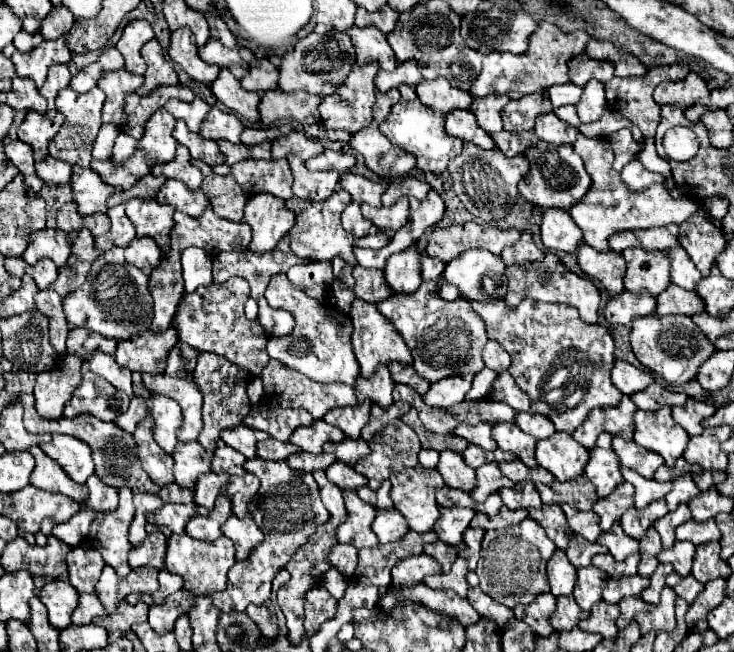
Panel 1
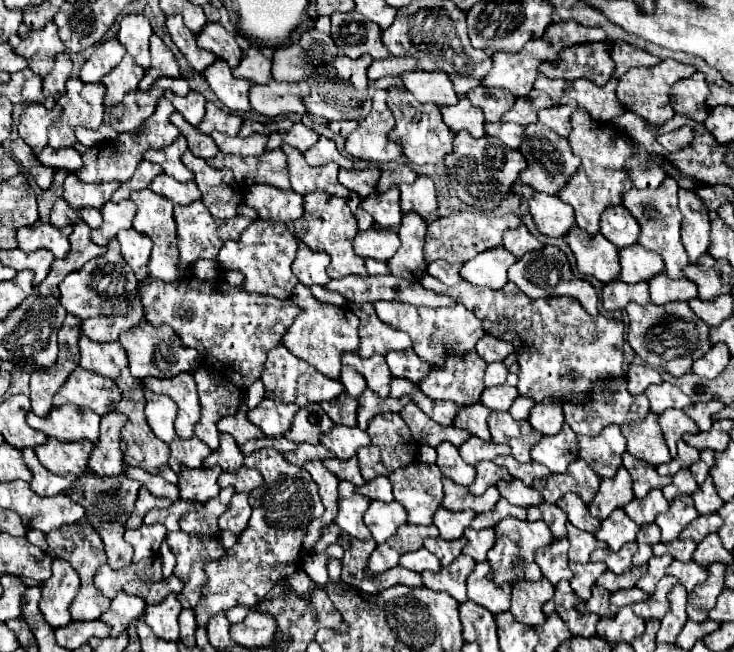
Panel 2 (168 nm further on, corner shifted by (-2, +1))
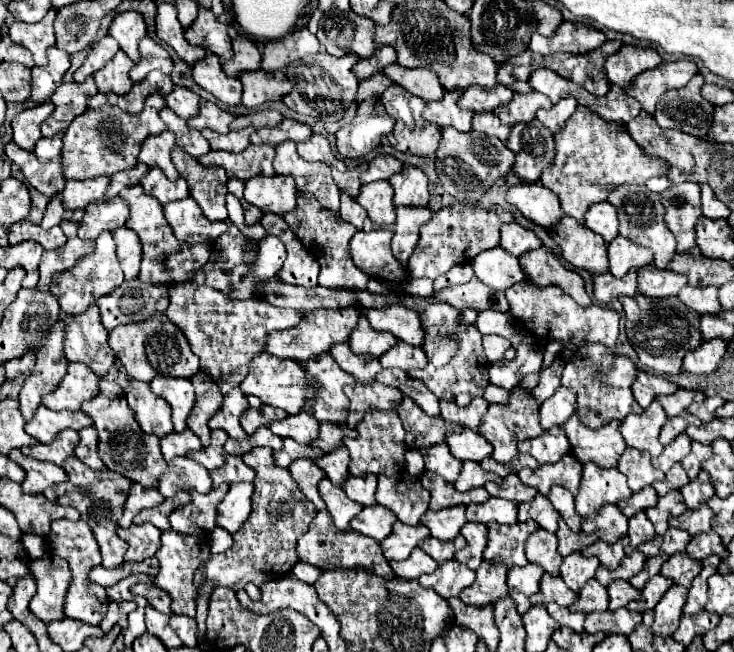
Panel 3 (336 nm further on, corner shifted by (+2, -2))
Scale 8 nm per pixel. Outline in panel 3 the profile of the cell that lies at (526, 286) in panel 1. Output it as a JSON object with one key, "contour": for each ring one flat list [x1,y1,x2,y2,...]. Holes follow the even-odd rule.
{"contour":[[542,246,538,250,524,252,520,256,520,266,526,276,526,284,532,284,536,288,558,286,568,296,572,296,574,302,578,302,580,306,588,308,592,304,582,276,576,274,574,270,564,268,550,248]]}

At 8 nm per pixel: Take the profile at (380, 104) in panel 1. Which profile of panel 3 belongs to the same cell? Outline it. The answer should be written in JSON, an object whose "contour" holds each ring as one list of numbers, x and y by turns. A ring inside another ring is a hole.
{"contour":[[368,98,360,102,354,120,336,132,338,152,344,158,364,158,376,150,392,130,394,118,388,116,380,98]]}

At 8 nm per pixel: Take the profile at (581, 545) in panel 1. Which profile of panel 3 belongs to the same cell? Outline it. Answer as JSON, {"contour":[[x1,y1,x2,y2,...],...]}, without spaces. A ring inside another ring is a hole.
{"contour":[[564,520,558,522,558,552,560,556,570,556,574,552,580,552,582,548,594,544,598,540,596,534,584,534,583,532,570,532,570,528,564,524]]}

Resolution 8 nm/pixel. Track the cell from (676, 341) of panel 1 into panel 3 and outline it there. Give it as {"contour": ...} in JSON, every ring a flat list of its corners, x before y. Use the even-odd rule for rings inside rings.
{"contour":[[624,296,620,298,626,312,626,336,638,354,638,360,656,374,678,374,682,360,688,352,694,352,700,344,700,314,692,308,684,308,676,296,664,300,648,300,648,296]]}

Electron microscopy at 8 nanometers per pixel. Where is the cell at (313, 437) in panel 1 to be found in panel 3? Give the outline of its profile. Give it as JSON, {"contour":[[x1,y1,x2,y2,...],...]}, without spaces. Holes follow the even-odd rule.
{"contour":[[300,412,296,416,286,416,284,420,270,424,268,428,280,438,294,438,296,442,312,444,312,440,316,440,318,436,318,426,320,422,312,414]]}

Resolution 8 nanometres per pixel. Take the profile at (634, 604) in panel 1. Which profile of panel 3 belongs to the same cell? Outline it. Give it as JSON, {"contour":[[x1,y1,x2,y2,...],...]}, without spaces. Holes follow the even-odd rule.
{"contour":[[616,580,608,586,608,596,610,596,610,610,614,612,632,600,638,600,640,592,636,588,632,588,632,584,628,584,624,580]]}

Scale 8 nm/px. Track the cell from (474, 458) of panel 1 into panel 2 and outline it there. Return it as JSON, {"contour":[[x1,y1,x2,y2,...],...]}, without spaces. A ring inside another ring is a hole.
{"contour":[[472,435,468,441,464,441,464,445,458,447,458,451,460,451,460,457,466,463,476,465,478,461,484,461,484,459,490,459,492,461,500,453,498,447,500,445,494,445,492,441,480,441,480,437,474,437]]}

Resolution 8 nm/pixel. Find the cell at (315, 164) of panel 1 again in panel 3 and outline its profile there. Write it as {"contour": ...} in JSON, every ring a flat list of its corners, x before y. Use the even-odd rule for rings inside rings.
{"contour":[[312,134,312,138,308,142,298,144,298,154,308,162,326,162,326,164,334,162,330,142,320,134]]}

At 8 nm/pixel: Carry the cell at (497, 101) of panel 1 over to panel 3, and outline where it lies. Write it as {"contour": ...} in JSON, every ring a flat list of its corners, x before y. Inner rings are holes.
{"contour":[[494,86,494,88,468,88,464,90,464,94,460,96,458,104,464,110,470,112,494,112,498,106,506,104,508,100,512,100,512,90,504,88,504,86]]}

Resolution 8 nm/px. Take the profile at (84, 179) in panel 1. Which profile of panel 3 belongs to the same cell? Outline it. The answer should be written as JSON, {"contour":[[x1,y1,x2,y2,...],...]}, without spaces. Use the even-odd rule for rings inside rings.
{"contour":[[100,176,100,180,80,180,66,182,62,190,62,200,66,210,86,208,92,200,106,200,106,190,110,186,110,178]]}

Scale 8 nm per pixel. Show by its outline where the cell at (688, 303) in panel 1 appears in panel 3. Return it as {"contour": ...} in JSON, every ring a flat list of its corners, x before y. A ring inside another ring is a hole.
{"contour":[[640,268,638,270,638,290,650,298,678,296,678,292,688,284,686,276,674,274,670,270]]}

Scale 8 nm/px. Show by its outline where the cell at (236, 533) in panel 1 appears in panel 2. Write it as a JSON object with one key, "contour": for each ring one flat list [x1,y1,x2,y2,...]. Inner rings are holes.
{"contour":[[234,493,234,497,228,503,228,509,220,515,218,525,220,525,220,529,228,529,228,531,240,535,248,527,250,513,252,513,252,507,248,503,248,495]]}

